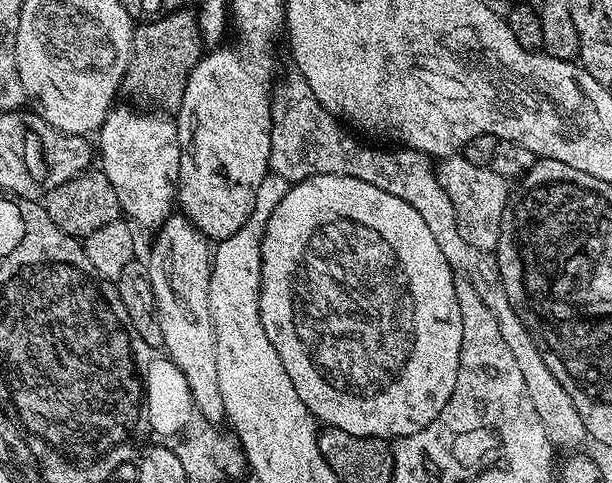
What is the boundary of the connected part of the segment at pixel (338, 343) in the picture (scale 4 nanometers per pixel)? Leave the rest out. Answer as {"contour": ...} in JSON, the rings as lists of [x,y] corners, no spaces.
{"contour":[[[313,175],[288,188],[285,199],[281,199],[269,215],[261,243],[261,327],[265,327],[269,343],[273,343],[277,355],[281,355],[281,367],[285,367],[301,403],[305,403],[316,422],[349,431],[349,435],[398,439],[429,427],[429,423],[441,415],[441,407],[449,403],[453,387],[457,387],[457,367],[461,359],[461,307],[457,303],[456,276],[445,255],[441,255],[441,247],[437,247],[437,239],[433,239],[425,219],[421,219],[405,199],[397,199],[397,195],[389,195],[389,191],[373,187],[373,183],[345,175]]]}

